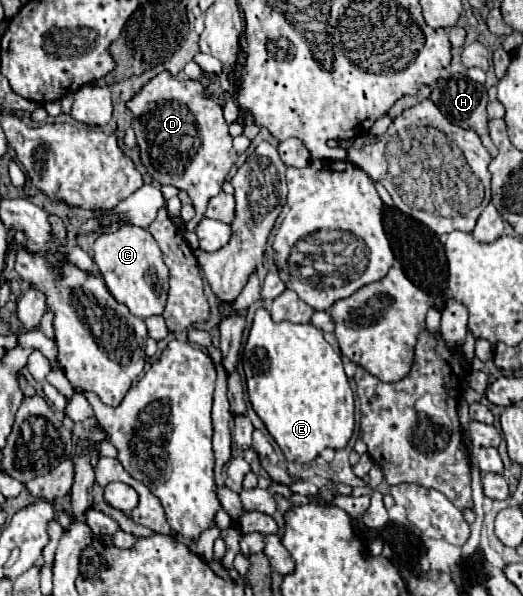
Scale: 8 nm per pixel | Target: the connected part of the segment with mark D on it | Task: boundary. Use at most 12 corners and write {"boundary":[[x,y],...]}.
{"boundary":[[168,71],[128,101],[148,175],[196,231],[238,159],[204,81]]}

